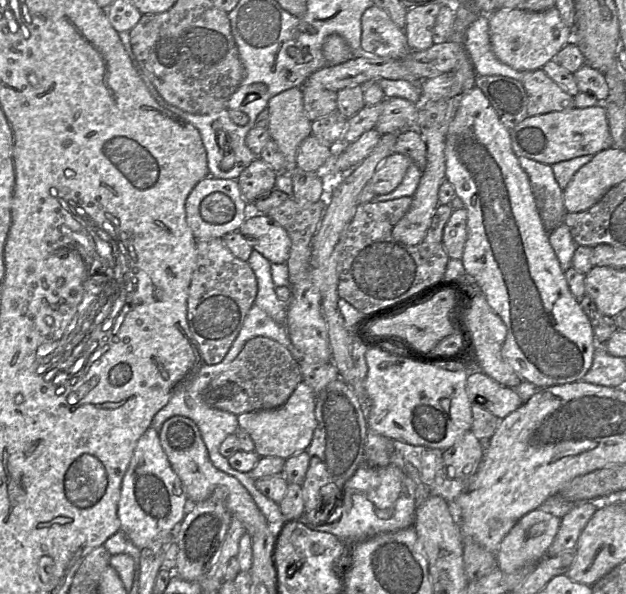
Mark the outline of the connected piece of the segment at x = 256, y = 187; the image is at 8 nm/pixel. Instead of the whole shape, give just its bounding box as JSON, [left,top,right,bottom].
[238,156,278,204]

